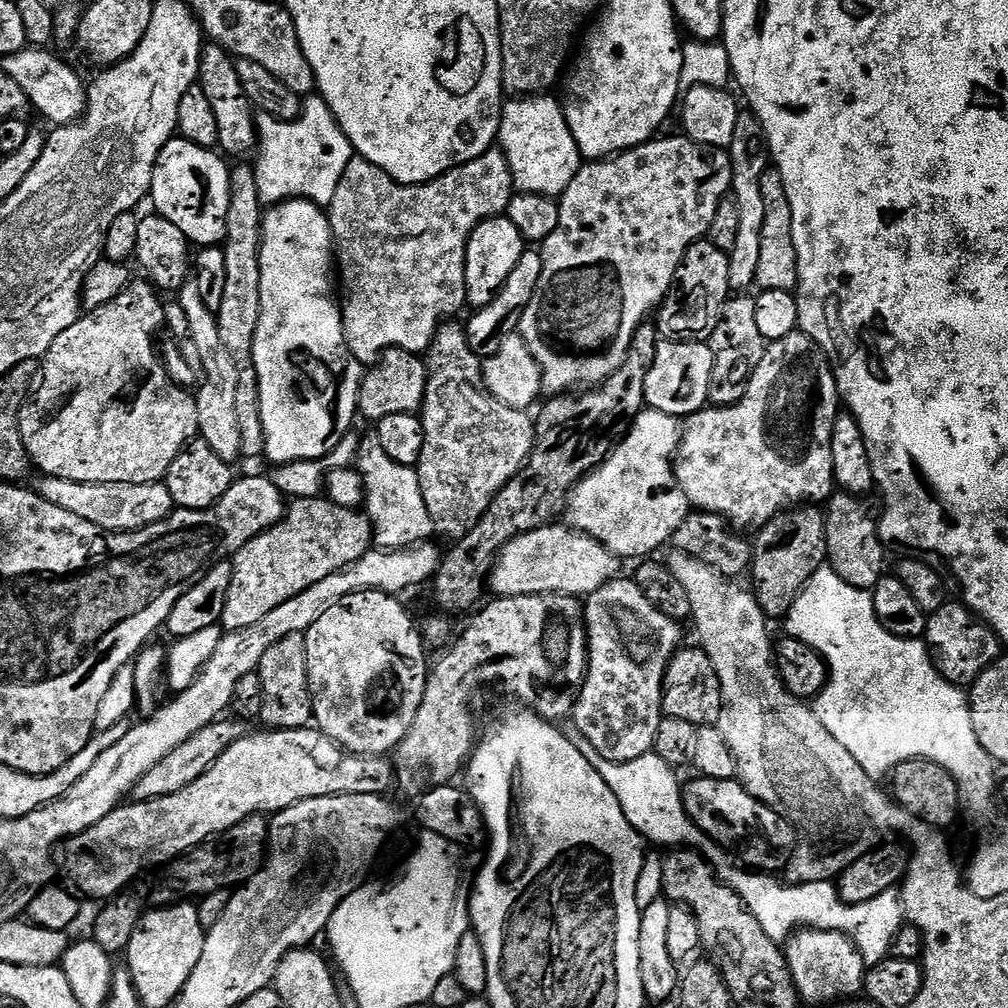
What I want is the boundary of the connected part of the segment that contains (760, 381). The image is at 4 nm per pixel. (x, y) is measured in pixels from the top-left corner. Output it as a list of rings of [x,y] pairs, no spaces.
[[[797,330],[786,338],[771,341],[750,378],[746,394],[737,404],[705,406],[701,412],[687,417],[674,467],[676,480],[689,505],[701,512],[724,517],[733,529],[759,530],[789,508],[827,501],[833,495],[836,479],[830,438],[841,408],[832,365],[807,334]]]

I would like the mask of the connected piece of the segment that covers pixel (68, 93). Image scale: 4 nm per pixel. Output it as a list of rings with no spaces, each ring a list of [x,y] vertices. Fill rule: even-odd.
[[[29,46],[18,54],[3,57],[2,70],[11,80],[18,82],[29,105],[33,109],[37,108],[49,120],[49,125],[74,124],[84,115],[88,106],[85,81],[80,81],[79,76],[68,65],[50,53],[51,51]]]

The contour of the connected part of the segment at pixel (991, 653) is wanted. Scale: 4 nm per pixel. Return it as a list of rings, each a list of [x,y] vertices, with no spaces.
[[[962,602],[946,603],[942,610],[931,613],[923,639],[930,645],[932,662],[936,665],[937,672],[962,689],[967,689],[1002,655],[1002,645],[996,631]]]

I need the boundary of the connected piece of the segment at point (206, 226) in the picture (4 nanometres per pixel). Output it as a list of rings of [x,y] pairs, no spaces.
[[[173,138],[169,140],[168,145],[158,154],[158,162],[156,169],[152,175],[152,190],[150,193],[150,204],[154,207],[155,215],[166,218],[166,222],[174,222],[174,226],[178,226],[178,230],[182,230],[182,234],[188,240],[189,245],[199,246],[200,248],[211,248],[213,246],[223,245],[224,235],[226,234],[226,214],[230,210],[230,164],[227,159],[219,151],[211,148],[203,148],[202,146],[194,146],[194,142]]]

